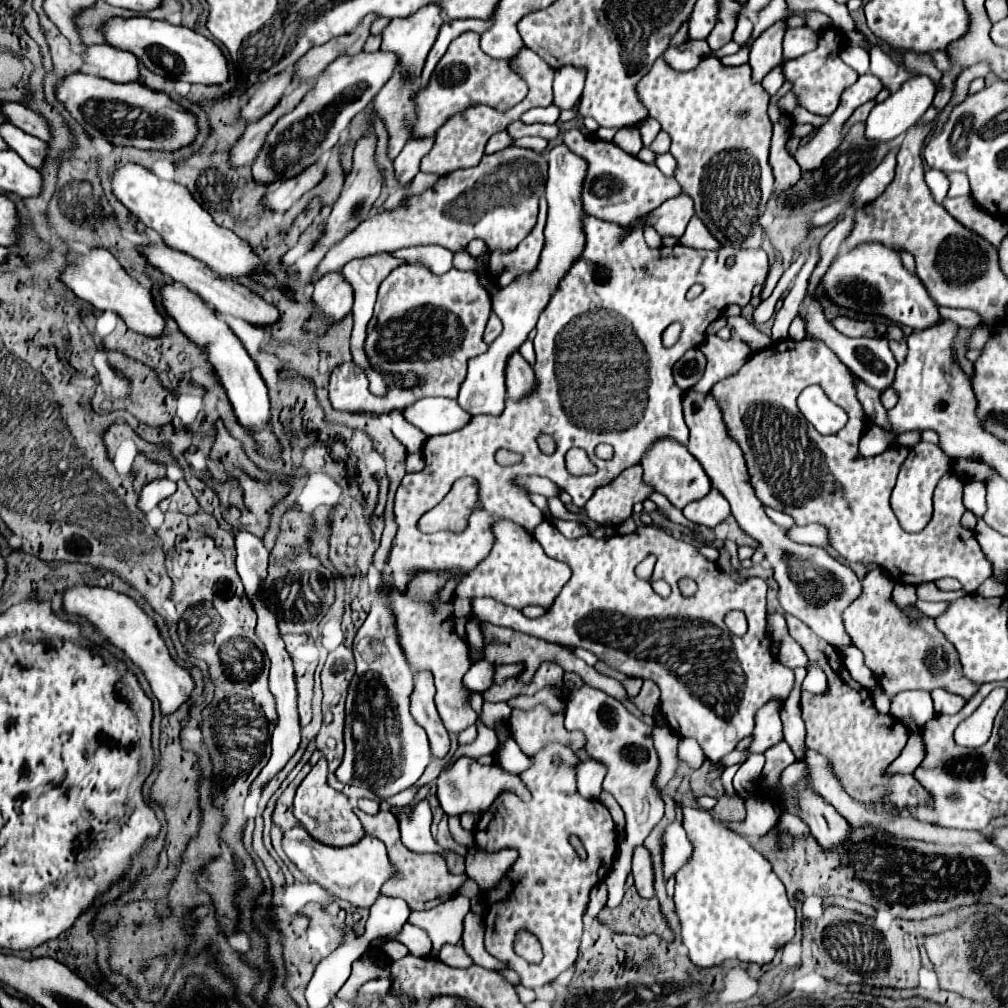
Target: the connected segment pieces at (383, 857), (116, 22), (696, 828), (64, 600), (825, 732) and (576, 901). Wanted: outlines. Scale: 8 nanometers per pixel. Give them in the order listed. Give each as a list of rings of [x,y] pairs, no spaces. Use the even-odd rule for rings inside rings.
[[[301,825],[285,831],[281,839],[281,847],[285,855],[297,865],[299,871],[303,871],[311,881],[325,887],[329,893],[347,899],[353,907],[365,907],[369,909],[375,899],[379,897],[379,891],[387,879],[399,879],[401,873],[395,869],[395,865],[389,859],[387,847],[377,837],[365,837],[353,847],[341,847],[333,849],[327,845],[321,845],[317,841],[311,841],[309,833],[301,829]]]
[[[111,17],[107,23],[103,23],[101,33],[107,45],[133,53],[149,71],[165,79],[203,85],[219,85],[227,79],[227,61],[221,49],[207,37],[183,25],[171,25],[167,21],[155,21],[149,17]]]
[[[685,805],[681,809],[683,829],[695,847],[693,861],[675,877],[675,911],[689,959],[697,967],[713,967],[729,959],[771,963],[777,949],[793,939],[797,919],[781,879],[743,835],[717,823],[709,811]]]
[[[81,583],[81,585],[65,587],[65,591],[61,595],[61,605],[63,605],[63,611],[67,615],[77,615],[77,617],[87,619],[89,625],[95,631],[99,631],[99,635],[107,643],[121,649],[125,653],[125,657],[129,661],[133,661],[143,671],[145,679],[149,681],[149,687],[151,687],[153,695],[161,703],[163,713],[175,711],[183,701],[189,699],[191,689],[193,689],[191,675],[171,659],[171,655],[167,651],[167,645],[161,639],[153,619],[147,617],[143,613],[143,609],[139,609],[137,603],[131,597],[127,597],[123,593],[117,593],[113,589],[93,587],[93,585]]]
[[[785,615],[785,619],[789,635],[805,649],[809,663],[815,661],[825,669],[829,681],[829,689],[827,693],[823,693],[823,699],[815,699],[813,693],[801,695],[801,711],[807,727],[807,747],[829,757],[835,769],[835,777],[853,799],[871,803],[879,795],[883,795],[885,789],[889,789],[891,801],[899,807],[901,813],[905,811],[905,805],[917,805],[917,801],[921,801],[921,789],[917,789],[917,781],[913,781],[913,777],[883,775],[883,769],[901,755],[909,739],[909,729],[899,719],[891,715],[881,715],[875,709],[871,693],[861,687],[845,667],[841,669],[841,655],[835,647],[821,641],[813,631],[809,631],[809,627],[805,627],[795,617]]]
[[[547,745],[539,755],[533,755],[535,765],[519,773],[523,777],[523,783],[531,791],[533,799],[529,803],[523,803],[513,793],[501,793],[501,797],[493,801],[487,813],[481,815],[477,823],[477,833],[475,833],[477,847],[483,851],[493,853],[503,847],[513,847],[519,851],[519,859],[515,861],[515,865],[505,873],[501,883],[485,895],[485,903],[489,911],[485,915],[485,949],[499,961],[513,965],[513,971],[519,973],[521,983],[531,989],[553,983],[565,969],[569,969],[575,963],[581,931],[583,931],[581,917],[589,901],[589,891],[593,889],[593,885],[605,879],[605,875],[609,873],[613,865],[613,853],[617,849],[615,825],[609,811],[599,801],[589,801],[589,799],[579,797],[575,769],[572,766],[578,765],[581,760],[570,750],[564,745]],[[556,755],[562,759],[561,765],[553,763],[553,757]],[[569,835],[577,835],[581,839],[587,851],[585,859],[579,859],[575,849],[569,845]],[[539,879],[543,879],[543,885],[535,885]],[[523,929],[533,933],[543,947],[543,959],[537,965],[527,963],[523,957],[515,953],[515,937]]]

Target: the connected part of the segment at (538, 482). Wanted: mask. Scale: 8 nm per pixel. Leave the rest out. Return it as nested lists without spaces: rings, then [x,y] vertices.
[[[525,475],[519,479],[519,485],[527,491],[533,491],[533,493],[541,493],[545,497],[551,497],[551,495],[557,495],[557,485],[553,485],[549,479],[545,477],[539,477],[539,475]]]

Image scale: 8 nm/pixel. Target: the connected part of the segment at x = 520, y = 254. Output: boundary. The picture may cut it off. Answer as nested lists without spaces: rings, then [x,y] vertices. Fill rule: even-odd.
[[[541,197],[539,219],[533,233],[529,233],[529,237],[525,237],[525,241],[521,241],[521,245],[517,245],[515,249],[509,251],[491,249],[487,253],[489,259],[485,265],[485,273],[493,283],[497,283],[497,287],[505,287],[515,279],[519,279],[521,275],[529,275],[537,269],[541,251],[545,247],[545,233],[543,233],[545,221],[547,221],[547,201],[545,197]]]

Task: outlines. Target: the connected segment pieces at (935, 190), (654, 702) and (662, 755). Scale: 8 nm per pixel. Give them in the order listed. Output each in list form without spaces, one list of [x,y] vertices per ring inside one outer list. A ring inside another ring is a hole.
[[[929,169],[925,173],[925,177],[927,177],[927,185],[929,185],[931,193],[933,193],[933,199],[937,203],[943,203],[943,199],[947,197],[947,191],[949,191],[949,179],[947,179],[947,175],[943,171]]]
[[[651,679],[643,681],[643,687],[635,699],[631,699],[645,715],[657,715],[659,711],[659,687]]]
[[[655,725],[653,727],[653,743],[655,743],[655,751],[659,755],[659,769],[657,769],[653,785],[659,793],[665,793],[665,787],[675,773],[679,737],[671,729],[659,729]]]

